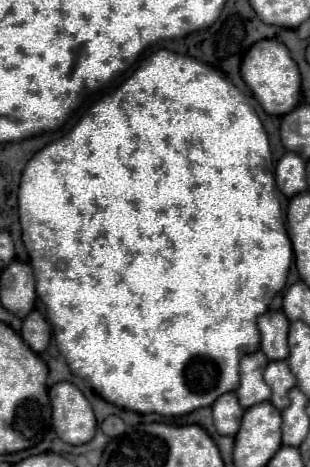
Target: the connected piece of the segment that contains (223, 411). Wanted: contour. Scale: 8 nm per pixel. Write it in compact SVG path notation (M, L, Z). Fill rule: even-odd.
M232 392L220 396L214 406L214 426L218 430L218 434L222 436L236 436L238 428L240 428L240 420L244 414L244 408L240 408L236 396Z

